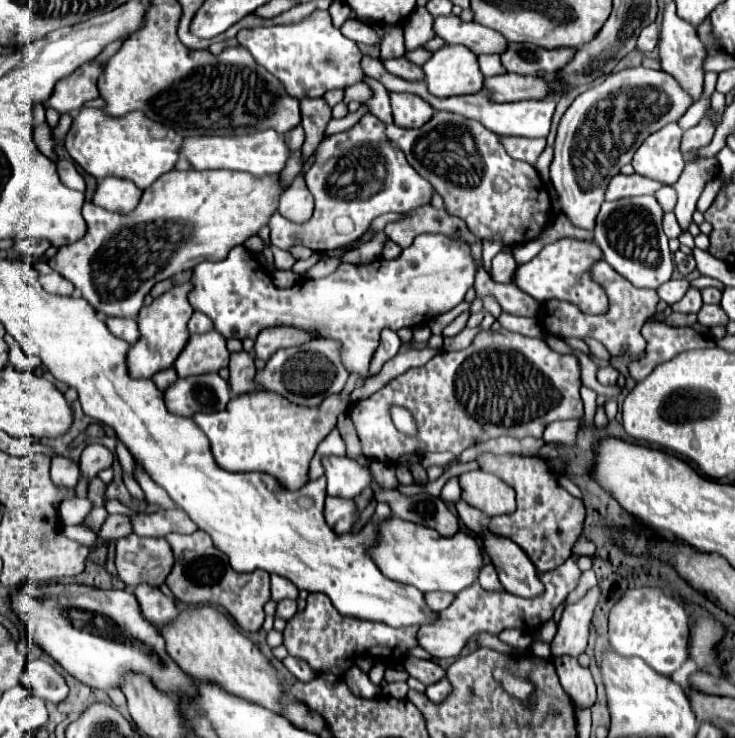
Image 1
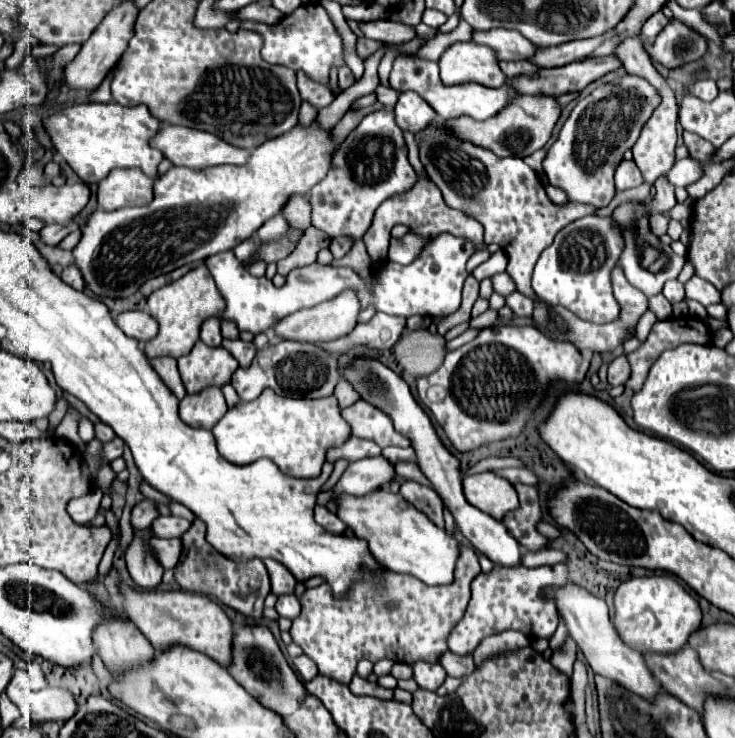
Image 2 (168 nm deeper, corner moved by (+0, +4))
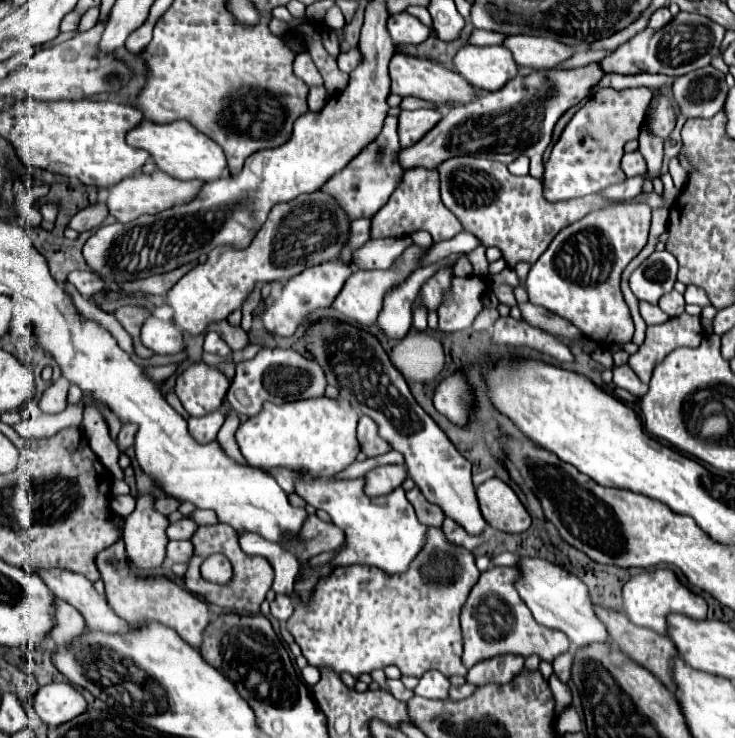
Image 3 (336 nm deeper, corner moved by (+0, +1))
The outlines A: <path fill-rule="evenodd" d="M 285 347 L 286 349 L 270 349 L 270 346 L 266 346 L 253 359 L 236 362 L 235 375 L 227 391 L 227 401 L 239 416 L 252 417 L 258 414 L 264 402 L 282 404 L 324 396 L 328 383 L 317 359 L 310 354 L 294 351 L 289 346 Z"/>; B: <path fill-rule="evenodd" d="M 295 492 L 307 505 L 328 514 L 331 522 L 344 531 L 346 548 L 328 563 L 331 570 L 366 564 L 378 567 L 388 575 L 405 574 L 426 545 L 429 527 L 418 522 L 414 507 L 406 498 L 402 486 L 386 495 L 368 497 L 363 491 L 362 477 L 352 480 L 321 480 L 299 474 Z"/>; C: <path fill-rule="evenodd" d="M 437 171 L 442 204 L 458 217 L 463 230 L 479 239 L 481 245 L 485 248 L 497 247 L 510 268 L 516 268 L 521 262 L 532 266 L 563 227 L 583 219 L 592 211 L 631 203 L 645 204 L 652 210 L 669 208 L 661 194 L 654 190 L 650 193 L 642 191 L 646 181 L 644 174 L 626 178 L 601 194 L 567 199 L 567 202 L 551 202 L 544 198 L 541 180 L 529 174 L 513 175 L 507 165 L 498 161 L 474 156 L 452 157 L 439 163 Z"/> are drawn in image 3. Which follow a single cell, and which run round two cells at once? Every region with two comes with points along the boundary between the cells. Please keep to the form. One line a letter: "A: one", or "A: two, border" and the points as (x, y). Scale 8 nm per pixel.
A: one
B: one
C: two, border (643, 192), (629, 199), (620, 200), (608, 198), (600, 194)

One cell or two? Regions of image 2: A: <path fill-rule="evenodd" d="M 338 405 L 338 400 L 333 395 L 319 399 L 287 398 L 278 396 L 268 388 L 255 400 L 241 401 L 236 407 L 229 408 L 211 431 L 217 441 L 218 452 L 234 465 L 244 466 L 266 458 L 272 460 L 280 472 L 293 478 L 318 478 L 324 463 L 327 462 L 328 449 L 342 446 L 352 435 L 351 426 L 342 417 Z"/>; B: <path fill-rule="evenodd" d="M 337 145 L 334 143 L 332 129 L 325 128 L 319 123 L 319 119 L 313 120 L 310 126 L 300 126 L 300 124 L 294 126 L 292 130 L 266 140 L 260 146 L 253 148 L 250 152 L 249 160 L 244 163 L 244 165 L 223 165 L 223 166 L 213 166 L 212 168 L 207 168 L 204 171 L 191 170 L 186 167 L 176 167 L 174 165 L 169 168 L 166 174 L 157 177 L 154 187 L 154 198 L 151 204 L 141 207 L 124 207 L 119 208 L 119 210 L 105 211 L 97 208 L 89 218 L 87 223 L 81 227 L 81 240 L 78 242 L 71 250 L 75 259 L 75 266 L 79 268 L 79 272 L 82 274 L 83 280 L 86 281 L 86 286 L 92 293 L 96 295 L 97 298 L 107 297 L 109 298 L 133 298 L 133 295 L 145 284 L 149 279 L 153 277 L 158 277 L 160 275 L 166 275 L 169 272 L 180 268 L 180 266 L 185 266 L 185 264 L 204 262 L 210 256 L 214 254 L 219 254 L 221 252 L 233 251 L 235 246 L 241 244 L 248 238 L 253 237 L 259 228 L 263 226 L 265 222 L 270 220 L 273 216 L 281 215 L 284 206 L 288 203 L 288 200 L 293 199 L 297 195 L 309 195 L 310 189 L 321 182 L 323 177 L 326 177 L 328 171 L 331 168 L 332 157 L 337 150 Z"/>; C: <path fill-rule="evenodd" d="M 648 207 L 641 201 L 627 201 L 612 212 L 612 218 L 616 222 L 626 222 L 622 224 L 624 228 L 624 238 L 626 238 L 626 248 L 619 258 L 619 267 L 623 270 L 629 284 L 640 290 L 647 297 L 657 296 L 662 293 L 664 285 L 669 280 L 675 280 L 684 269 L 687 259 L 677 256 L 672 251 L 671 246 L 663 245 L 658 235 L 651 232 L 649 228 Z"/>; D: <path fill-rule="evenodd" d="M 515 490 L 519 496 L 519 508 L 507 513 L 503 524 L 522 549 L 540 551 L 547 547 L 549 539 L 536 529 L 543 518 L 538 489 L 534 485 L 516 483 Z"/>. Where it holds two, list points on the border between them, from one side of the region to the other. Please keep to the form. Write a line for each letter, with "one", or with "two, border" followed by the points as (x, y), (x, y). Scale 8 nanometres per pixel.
A: one
B: one
C: one
D: one

